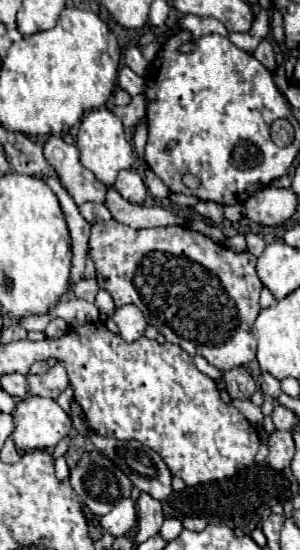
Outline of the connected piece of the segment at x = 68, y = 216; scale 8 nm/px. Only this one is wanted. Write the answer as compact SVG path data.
M45 178L45 182L51 186L51 190L55 192L55 196L59 198L59 204L63 208L67 226L69 226L69 234L71 234L71 250L73 250L73 266L71 266L71 290L69 290L69 298L73 296L73 286L83 280L83 272L85 272L85 258L87 258L87 248L89 248L89 230L91 224L83 220L83 216L79 214L77 204L73 202L73 198L67 194L67 190L57 182L57 178Z

